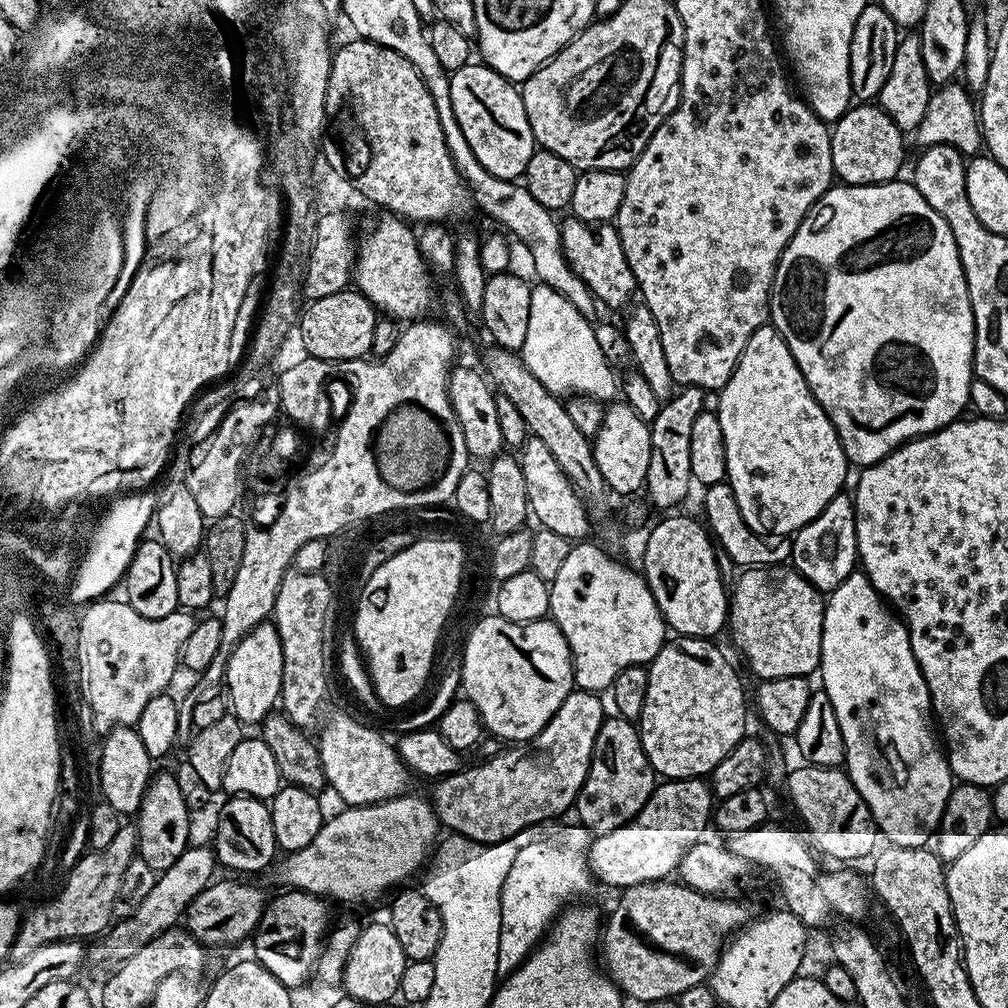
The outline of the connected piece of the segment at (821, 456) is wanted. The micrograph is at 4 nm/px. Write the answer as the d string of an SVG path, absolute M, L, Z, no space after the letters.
M765 322L750 334L750 342L746 342L736 369L726 386L719 389L718 396L718 415L722 422L722 438L726 442L726 482L734 490L734 498L738 502L738 510L742 510L742 518L746 518L746 526L773 537L787 537L799 532L802 526L818 518L820 511L834 497L841 495L843 488L840 487L848 476L850 465L844 457L836 427L825 414L823 406L812 397L798 362L794 362L794 354L790 354L790 346L786 346L782 334L778 334L771 323Z

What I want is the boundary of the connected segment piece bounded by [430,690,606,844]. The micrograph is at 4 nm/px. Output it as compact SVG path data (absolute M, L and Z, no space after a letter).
M574 690L558 706L558 710L546 722L546 726L537 736L533 736L523 746L508 746L497 753L481 759L481 764L473 768L461 767L454 773L437 779L430 803L436 810L436 819L449 829L449 833L464 836L479 844L497 844L503 840L519 837L519 832L527 830L531 824L540 824L543 820L552 820L564 811L571 809L576 796L586 782L586 774L590 770L590 762L594 754L594 742L598 738L598 730L606 719L601 697L594 692Z

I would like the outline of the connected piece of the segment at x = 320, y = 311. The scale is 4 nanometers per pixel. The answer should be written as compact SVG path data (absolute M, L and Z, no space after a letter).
M328 290L317 295L308 309L299 313L298 333L304 339L304 348L309 357L329 362L347 362L367 357L372 351L374 326L378 319L377 309L369 300L355 290Z

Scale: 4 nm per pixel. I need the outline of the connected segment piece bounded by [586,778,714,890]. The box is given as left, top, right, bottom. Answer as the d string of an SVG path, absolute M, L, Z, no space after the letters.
M704 778L669 780L657 783L646 806L618 830L599 833L589 843L586 855L593 877L623 890L632 885L664 882L679 869L682 858L710 828L714 816L714 797Z

